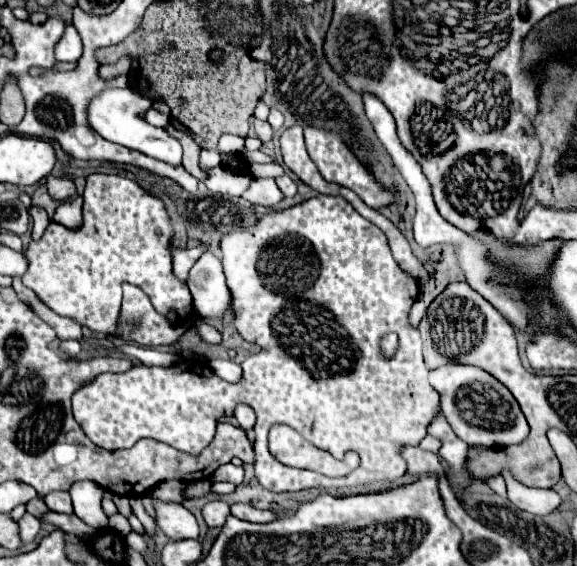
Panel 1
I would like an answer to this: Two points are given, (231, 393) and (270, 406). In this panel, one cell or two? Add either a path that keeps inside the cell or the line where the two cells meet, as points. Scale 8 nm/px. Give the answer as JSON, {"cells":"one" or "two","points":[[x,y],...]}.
{"cells":"one","points":[[254,388]]}

